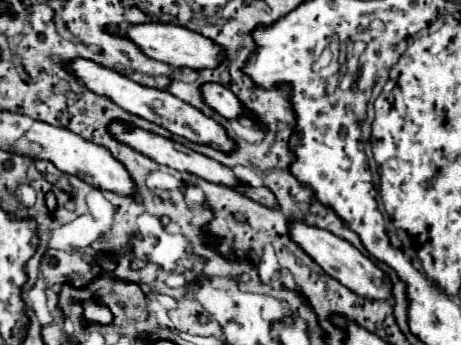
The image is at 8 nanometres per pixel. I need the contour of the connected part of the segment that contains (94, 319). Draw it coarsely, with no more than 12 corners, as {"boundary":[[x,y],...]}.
{"boundary":[[95,297],[81,301],[83,323],[109,325],[113,313]]}

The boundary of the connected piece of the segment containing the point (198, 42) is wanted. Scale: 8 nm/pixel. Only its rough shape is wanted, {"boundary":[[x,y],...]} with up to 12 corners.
{"boundary":[[179,25],[113,31],[171,67],[215,69],[225,49]]}

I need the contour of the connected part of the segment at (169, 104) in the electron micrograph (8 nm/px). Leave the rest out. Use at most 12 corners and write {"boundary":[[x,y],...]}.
{"boundary":[[93,61],[75,77],[191,143],[233,153],[223,125],[175,95],[143,87]]}

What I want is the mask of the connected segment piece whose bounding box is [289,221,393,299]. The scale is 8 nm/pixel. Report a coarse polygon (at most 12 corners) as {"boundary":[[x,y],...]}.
{"boundary":[[291,223],[291,239],[365,299],[391,299],[391,279],[341,237]]}

